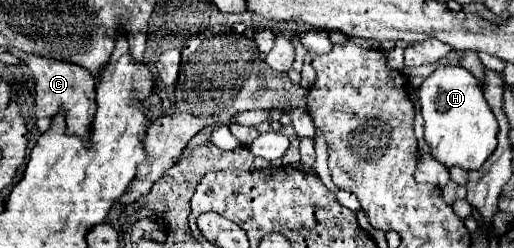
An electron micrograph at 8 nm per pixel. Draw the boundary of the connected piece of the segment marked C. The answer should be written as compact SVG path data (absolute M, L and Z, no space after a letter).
M24 51L20 55L22 55L20 59L28 65L28 69L36 79L36 117L54 117L64 107L68 133L76 133L88 139L88 129L90 129L88 125L92 125L92 115L96 111L96 101L94 101L96 81L90 75L90 71L74 63L46 59L40 55L28 55Z

